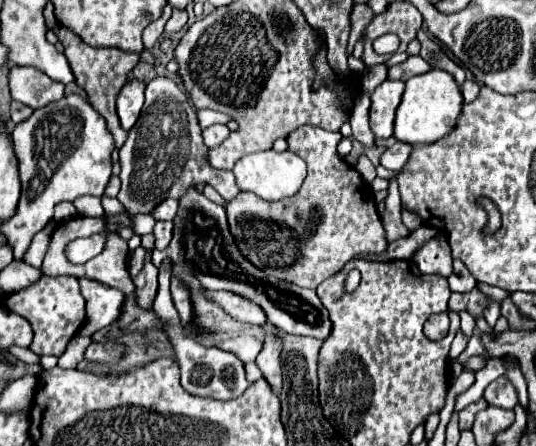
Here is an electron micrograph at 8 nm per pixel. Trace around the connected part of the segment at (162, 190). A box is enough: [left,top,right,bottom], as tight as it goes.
[117,77,241,215]

